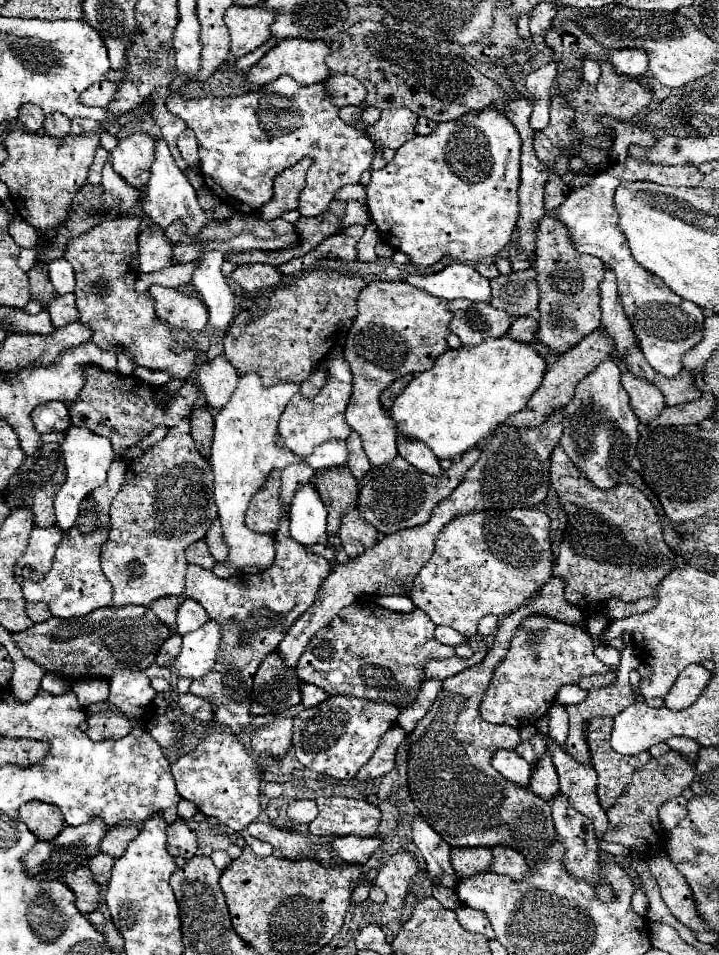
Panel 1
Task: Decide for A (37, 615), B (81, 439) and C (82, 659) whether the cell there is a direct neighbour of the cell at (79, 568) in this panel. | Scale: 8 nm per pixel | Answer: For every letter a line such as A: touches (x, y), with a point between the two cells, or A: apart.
A: touches (43, 603)
B: touches (105, 480)
C: touches (81, 616)

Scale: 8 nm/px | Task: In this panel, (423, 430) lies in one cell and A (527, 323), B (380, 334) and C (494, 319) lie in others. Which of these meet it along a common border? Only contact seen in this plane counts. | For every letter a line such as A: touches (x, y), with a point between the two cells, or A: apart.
A: touches (517, 340)
B: touches (433, 363)
C: touches (483, 340)

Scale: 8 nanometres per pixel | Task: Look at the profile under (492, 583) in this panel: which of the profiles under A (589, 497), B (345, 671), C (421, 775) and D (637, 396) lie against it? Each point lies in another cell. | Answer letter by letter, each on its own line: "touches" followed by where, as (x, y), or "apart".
A: touches (553, 568)
B: touches (427, 615)
C: touches (529, 598)
D: apart

